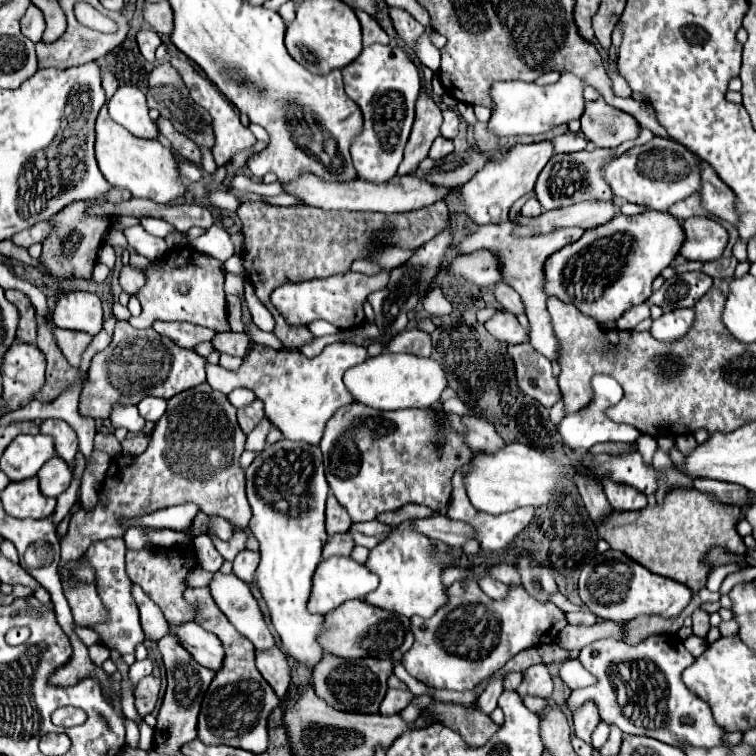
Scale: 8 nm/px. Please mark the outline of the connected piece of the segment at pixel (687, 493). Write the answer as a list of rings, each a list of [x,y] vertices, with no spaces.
[[[674,488],[664,496],[662,504],[646,506],[644,510],[612,512],[610,516],[602,518],[602,522],[598,522],[596,528],[598,528],[598,536],[602,540],[606,540],[610,544],[610,548],[624,552],[626,556],[634,558],[638,564],[646,566],[650,572],[678,580],[696,592],[706,584],[706,576],[710,572],[708,566],[704,566],[704,562],[702,562],[702,556],[706,554],[706,550],[710,550],[710,546],[722,544],[736,554],[746,554],[746,546],[744,546],[740,534],[736,532],[736,522],[740,518],[740,512],[742,512],[740,506],[722,504],[718,498],[714,498],[706,492],[700,492],[696,488]]]

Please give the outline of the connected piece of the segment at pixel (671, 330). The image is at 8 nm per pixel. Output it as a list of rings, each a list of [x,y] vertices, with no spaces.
[[[680,308],[670,310],[654,320],[650,332],[654,338],[662,342],[676,342],[688,334],[694,326],[694,308]]]

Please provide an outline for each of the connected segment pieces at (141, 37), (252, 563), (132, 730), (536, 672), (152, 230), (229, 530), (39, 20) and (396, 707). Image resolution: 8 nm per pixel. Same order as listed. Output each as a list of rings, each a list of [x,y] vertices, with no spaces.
[[[142,28],[138,34],[136,34],[136,40],[138,40],[138,48],[142,52],[142,56],[148,60],[148,62],[154,62],[154,52],[156,48],[162,44],[160,36],[150,30],[150,28]]]
[[[244,550],[234,560],[234,574],[240,580],[244,580],[246,584],[250,584],[254,580],[254,572],[258,568],[258,562],[260,562],[260,554],[250,552],[250,550]]]
[[[124,718],[124,722],[126,722],[126,744],[132,746],[132,748],[136,748],[138,746],[138,738],[140,738],[138,724],[132,722],[132,720],[128,720],[128,718]]]
[[[534,664],[524,672],[524,680],[518,688],[518,694],[532,694],[532,696],[540,696],[540,698],[550,698],[552,694],[552,676],[548,672],[546,664]]]
[[[144,216],[144,218],[140,218],[140,224],[144,226],[144,230],[148,234],[154,234],[158,238],[164,238],[168,232],[174,232],[174,228],[166,220],[160,220],[160,218],[148,218],[148,216]]]
[[[210,516],[210,526],[206,530],[208,536],[218,536],[220,540],[230,540],[234,532],[236,532],[236,528],[230,522],[226,522],[224,518],[218,518],[218,516]]]
[[[34,4],[26,10],[26,14],[22,16],[22,34],[26,38],[30,38],[34,44],[42,38],[46,24],[44,24],[44,16],[40,12],[40,8],[36,8]]]
[[[388,690],[386,698],[380,704],[380,712],[390,716],[390,714],[398,714],[400,710],[404,710],[410,702],[412,702],[412,694],[408,690]]]

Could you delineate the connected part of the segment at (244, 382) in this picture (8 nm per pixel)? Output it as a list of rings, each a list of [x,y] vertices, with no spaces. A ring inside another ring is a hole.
[[[336,342],[322,350],[314,358],[306,358],[298,350],[272,350],[268,346],[252,346],[238,370],[226,370],[220,364],[206,366],[208,384],[216,391],[228,395],[242,386],[250,388],[262,402],[266,418],[290,440],[318,444],[324,426],[330,416],[352,400],[352,394],[346,390],[342,376],[348,368],[364,362],[368,358],[366,348],[350,342]]]

